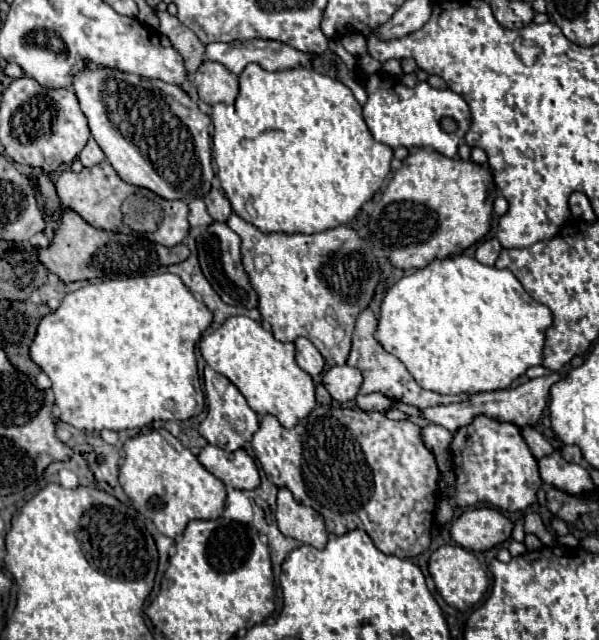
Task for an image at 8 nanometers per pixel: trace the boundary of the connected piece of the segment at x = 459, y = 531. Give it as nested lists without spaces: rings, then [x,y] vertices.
[[[485,506],[461,514],[451,526],[451,536],[463,548],[483,552],[511,540],[513,526],[499,510]]]

